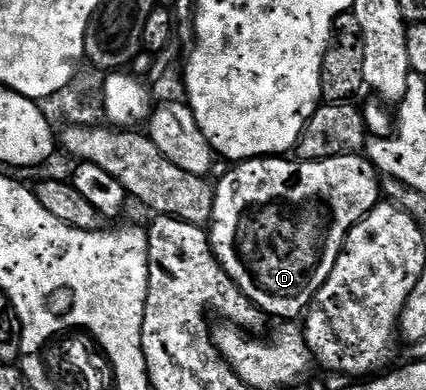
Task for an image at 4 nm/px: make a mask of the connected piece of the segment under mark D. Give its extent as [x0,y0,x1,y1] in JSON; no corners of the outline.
[209,153,381,320]

